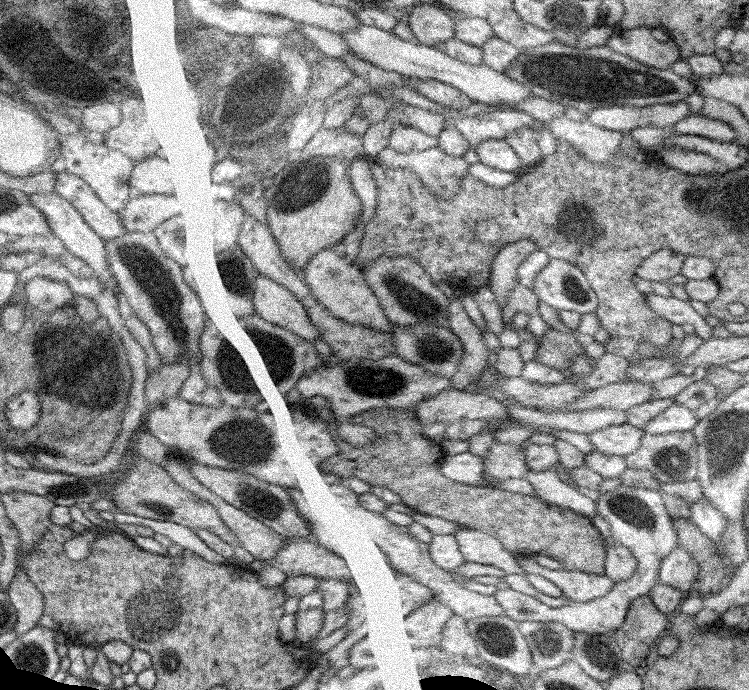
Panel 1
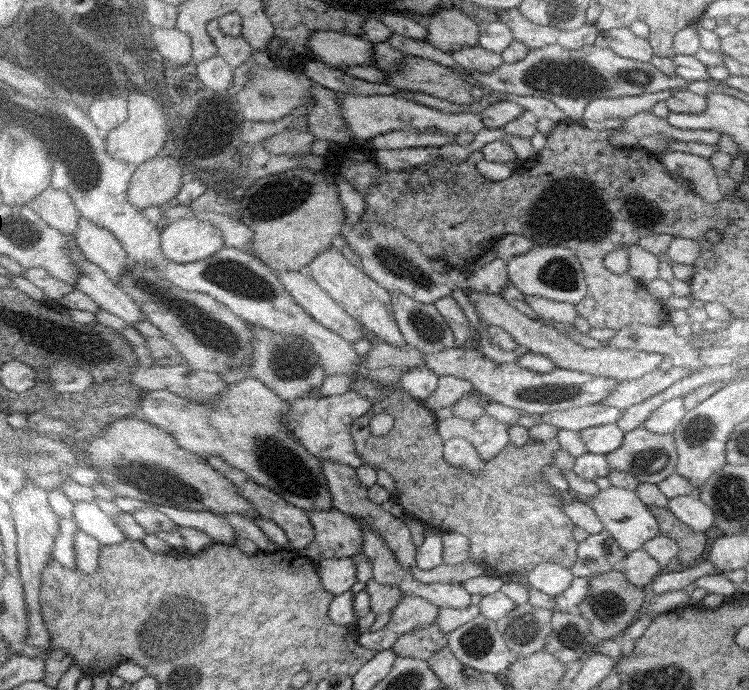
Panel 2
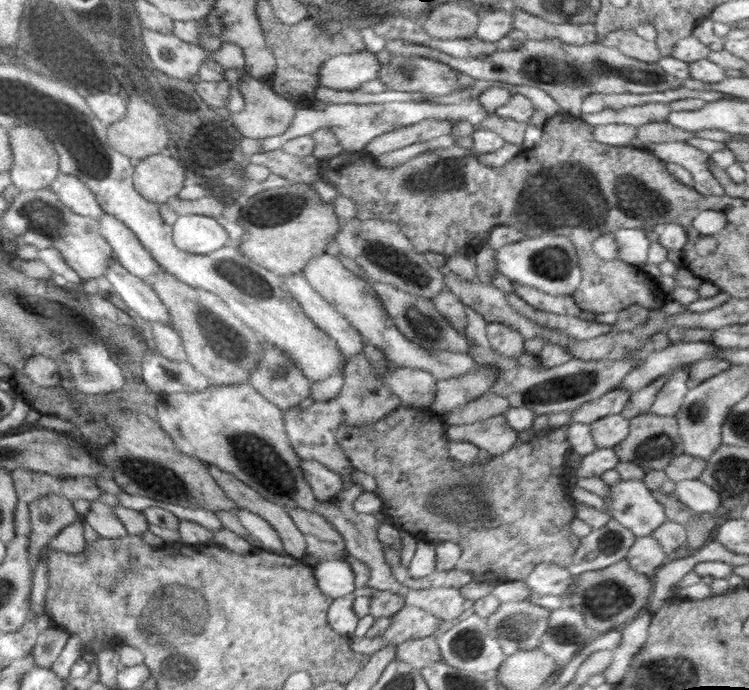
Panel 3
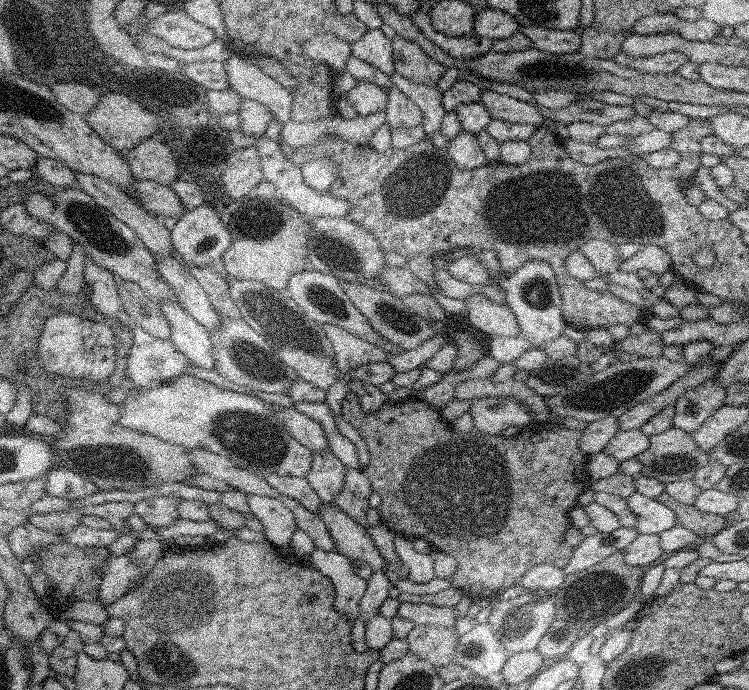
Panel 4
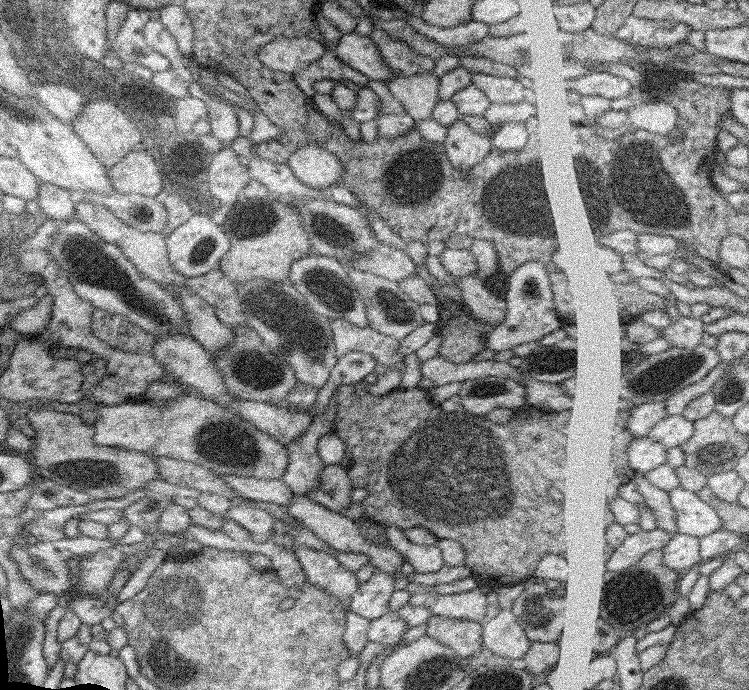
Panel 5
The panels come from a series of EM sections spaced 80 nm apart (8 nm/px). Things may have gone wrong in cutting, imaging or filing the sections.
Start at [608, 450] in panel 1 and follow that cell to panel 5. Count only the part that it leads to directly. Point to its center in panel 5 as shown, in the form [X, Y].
[674, 431]

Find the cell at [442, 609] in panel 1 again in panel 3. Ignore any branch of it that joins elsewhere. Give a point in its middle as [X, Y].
[420, 653]

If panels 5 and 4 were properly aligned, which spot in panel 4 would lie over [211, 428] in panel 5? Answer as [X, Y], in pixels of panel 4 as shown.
[231, 416]

